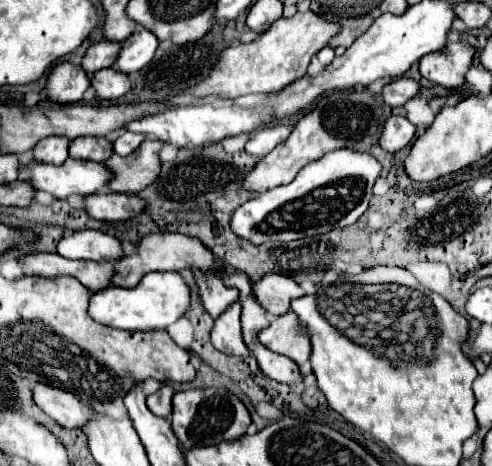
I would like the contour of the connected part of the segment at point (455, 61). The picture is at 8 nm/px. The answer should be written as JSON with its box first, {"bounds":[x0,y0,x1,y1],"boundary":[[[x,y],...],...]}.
{"bounds":[419,40,475,90],"boundary":[[[463,40],[451,42],[449,46],[445,46],[445,50],[427,54],[419,62],[419,72],[431,82],[455,90],[465,84],[465,74],[473,66],[473,56],[475,48],[471,44]]]}

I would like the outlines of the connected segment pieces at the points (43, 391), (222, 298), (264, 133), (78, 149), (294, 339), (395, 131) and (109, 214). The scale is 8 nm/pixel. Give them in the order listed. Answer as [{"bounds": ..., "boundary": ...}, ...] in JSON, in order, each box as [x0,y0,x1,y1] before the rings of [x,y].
[{"bounds":[33,382,91,428],"boundary":[[[37,382],[33,386],[33,398],[37,406],[49,414],[63,428],[81,428],[91,418],[91,412],[71,392]]]},{"bounds":[193,270,239,318],"boundary":[[[193,270],[193,276],[199,288],[199,298],[213,318],[217,318],[229,304],[239,300],[239,292],[235,288],[225,286],[223,270],[211,270],[211,272]]]},{"bounds":[245,122,291,156],"boundary":[[[277,122],[277,124],[271,124],[271,126],[265,126],[261,130],[255,130],[251,134],[251,140],[247,142],[245,150],[247,154],[253,154],[253,156],[267,156],[277,144],[283,144],[291,134],[291,128]]]},{"bounds":[69,138,113,162],"boundary":[[[75,138],[69,146],[69,156],[79,160],[93,160],[93,162],[105,162],[113,154],[113,144],[107,138]]]},{"bounds":[259,310,311,366],"boundary":[[[291,310],[277,316],[267,328],[263,328],[259,332],[259,342],[269,350],[291,358],[299,366],[307,362],[311,354],[309,338],[299,334],[299,320]]]},{"bounds":[379,116,415,152],"boundary":[[[391,116],[387,122],[385,122],[385,128],[383,128],[383,136],[379,140],[381,148],[387,150],[387,152],[399,152],[401,148],[405,148],[415,136],[415,126],[403,118],[403,116]]]},{"bounds":[85,192,145,220],"boundary":[[[95,192],[85,196],[85,212],[95,220],[129,220],[145,208],[137,196],[117,192]]]}]

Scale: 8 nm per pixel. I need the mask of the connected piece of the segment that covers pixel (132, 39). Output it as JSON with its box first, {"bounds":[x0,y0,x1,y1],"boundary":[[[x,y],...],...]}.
{"bounds":[117,28,159,74],"boundary":[[[137,28],[121,48],[121,54],[117,58],[117,70],[125,74],[139,72],[155,58],[157,48],[159,48],[159,38],[155,38],[155,34],[151,34],[147,28]]]}

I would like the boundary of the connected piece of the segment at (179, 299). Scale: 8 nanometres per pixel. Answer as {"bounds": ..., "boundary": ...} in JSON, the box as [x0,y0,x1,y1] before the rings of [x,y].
{"bounds":[89,272,189,330],"boundary":[[[149,272],[135,288],[107,286],[99,292],[91,292],[89,310],[91,318],[99,324],[119,330],[165,330],[189,306],[189,288],[177,272]]]}

